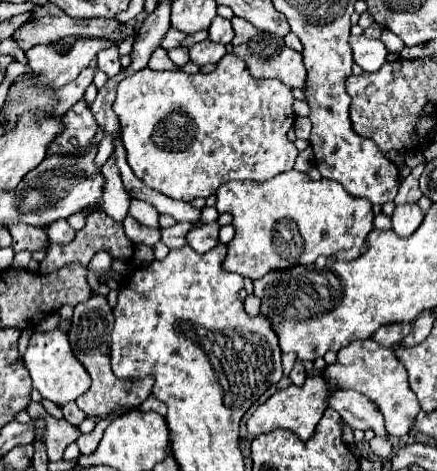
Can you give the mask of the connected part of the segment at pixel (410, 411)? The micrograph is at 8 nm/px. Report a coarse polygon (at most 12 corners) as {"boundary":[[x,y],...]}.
{"boundary":[[371,338],[339,350],[333,386],[365,394],[401,438],[421,408],[405,366]]}

